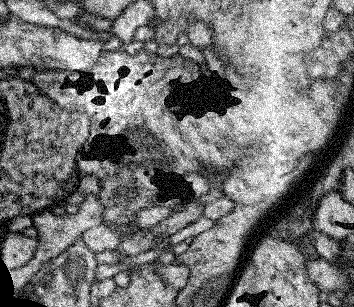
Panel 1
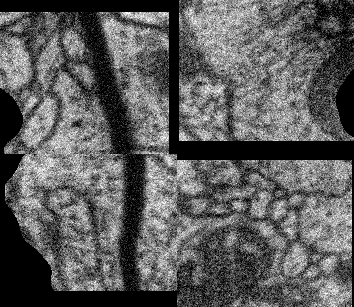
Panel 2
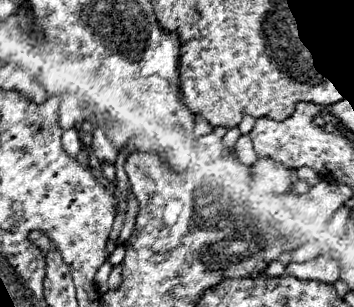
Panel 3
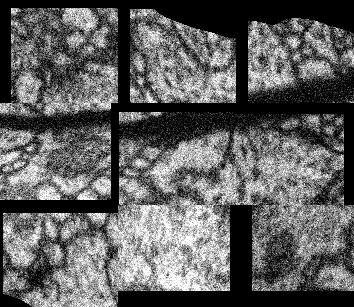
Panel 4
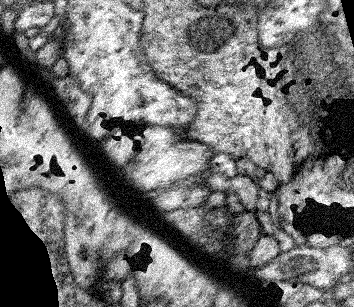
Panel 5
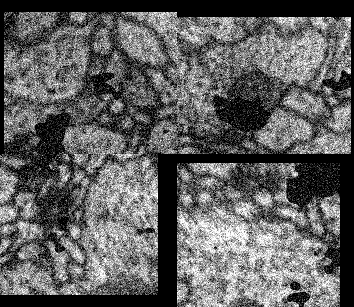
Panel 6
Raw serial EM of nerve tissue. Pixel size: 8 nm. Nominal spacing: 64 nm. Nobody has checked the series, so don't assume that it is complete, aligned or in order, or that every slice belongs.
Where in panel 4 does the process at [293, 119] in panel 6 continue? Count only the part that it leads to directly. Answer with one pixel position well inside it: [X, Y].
[334, 275]

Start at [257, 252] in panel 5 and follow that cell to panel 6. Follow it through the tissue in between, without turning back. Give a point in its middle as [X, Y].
[3, 213]

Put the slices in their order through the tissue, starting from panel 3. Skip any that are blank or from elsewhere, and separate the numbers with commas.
3, 2, 4, 5, 1, 6

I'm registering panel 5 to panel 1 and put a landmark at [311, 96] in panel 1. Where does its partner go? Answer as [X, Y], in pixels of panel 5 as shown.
[97, 91]

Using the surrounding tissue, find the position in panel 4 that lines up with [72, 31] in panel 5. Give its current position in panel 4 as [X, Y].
[318, 147]

